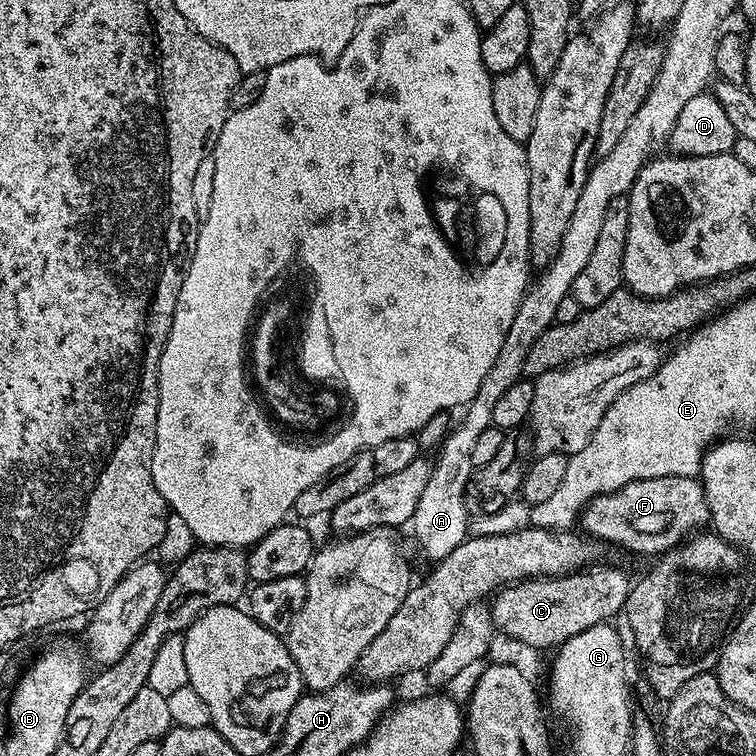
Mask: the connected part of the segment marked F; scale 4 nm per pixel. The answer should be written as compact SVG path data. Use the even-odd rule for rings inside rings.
M655 476L630 482L616 492L594 498L581 516L579 527L587 535L605 545L621 544L651 558L677 548L710 520L704 485L695 476Z

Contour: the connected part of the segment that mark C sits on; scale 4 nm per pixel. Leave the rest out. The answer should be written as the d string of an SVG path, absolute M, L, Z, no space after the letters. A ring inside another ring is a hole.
M600 567L569 576L521 580L499 589L490 604L495 631L505 632L532 648L555 649L574 638L574 634L611 621L611 616L619 617L628 597L630 579L620 568Z

